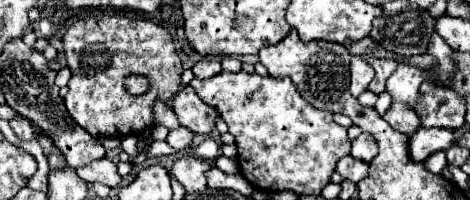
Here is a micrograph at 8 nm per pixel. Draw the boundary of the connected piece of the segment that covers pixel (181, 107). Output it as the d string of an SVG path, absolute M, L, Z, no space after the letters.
M190 85L182 87L174 95L172 109L174 109L180 125L190 129L192 133L210 133L212 129L216 129L214 121L218 117L218 111L214 111L214 107L206 105Z

